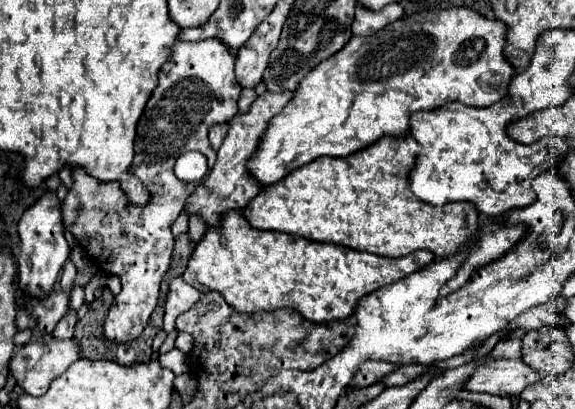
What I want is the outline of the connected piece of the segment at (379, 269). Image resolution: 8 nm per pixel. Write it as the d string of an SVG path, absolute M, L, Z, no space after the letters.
M229 211L225 213L221 227L217 229L209 227L203 239L197 243L187 263L187 271L183 273L183 279L193 287L219 291L225 297L225 301L239 313L275 311L275 309L289 307L289 309L297 309L299 315L311 323L325 323L325 321L351 317L361 297L423 269L433 259L435 255L429 251L415 251L413 255L405 255L405 259L385 259L373 253L359 253L349 247L317 243L317 241L309 241L305 237L297 237L289 233L259 231L259 229L253 229L245 221L243 213Z

